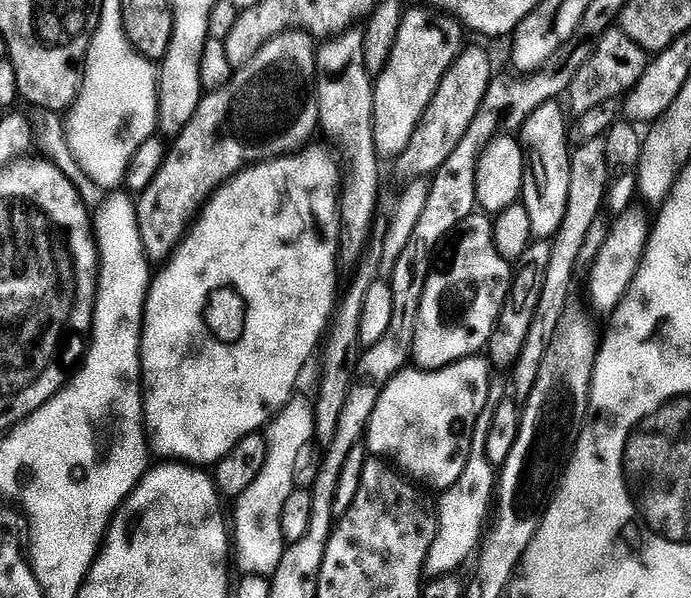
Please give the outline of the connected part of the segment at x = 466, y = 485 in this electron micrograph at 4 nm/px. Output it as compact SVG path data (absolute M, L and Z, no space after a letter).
M500 378L493 379L488 391L486 406L482 406L482 414L478 414L476 429L472 435L472 453L468 459L466 470L454 486L443 489L444 496L438 500L438 527L436 537L428 551L424 563L424 571L429 577L446 576L455 573L468 560L468 555L477 551L482 540L482 533L486 528L486 521L490 516L490 505L494 500L494 468L488 463L486 454L486 438L490 434L490 426L494 422L496 405L505 399L504 384Z

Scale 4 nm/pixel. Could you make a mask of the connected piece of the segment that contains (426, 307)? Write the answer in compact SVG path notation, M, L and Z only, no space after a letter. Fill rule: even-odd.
M479 210L462 221L458 227L461 236L452 256L452 265L445 272L433 271L426 282L410 355L414 364L416 360L417 369L436 372L487 349L488 339L508 301L514 275L513 265L502 258L498 246L494 246L493 223L491 215Z

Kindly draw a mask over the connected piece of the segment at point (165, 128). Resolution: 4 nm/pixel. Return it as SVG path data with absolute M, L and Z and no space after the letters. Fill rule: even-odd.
M180 20L174 26L174 34L170 42L170 50L165 54L158 68L158 128L165 137L175 138L194 118L194 110L202 97L200 87L200 59L204 53L204 45L208 43L208 23L205 20Z

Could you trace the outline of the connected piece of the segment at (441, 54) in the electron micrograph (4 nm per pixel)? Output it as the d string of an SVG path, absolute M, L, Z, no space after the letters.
M409 7L402 18L390 62L374 80L372 133L377 157L395 158L410 146L422 114L430 106L442 78L465 47L465 29L455 16L435 7Z

